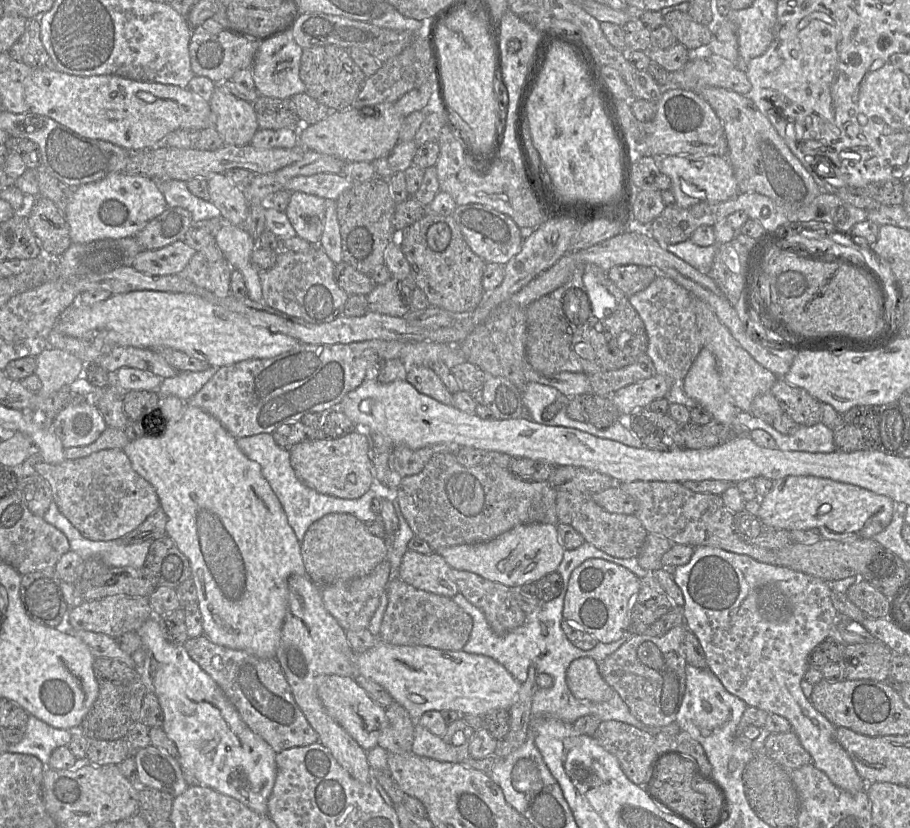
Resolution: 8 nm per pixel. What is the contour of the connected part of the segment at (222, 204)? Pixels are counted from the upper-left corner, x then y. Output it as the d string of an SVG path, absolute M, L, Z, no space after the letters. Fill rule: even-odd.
M223 173L213 174L206 178L211 202L219 209L220 216L234 226L244 227L248 217L248 203L244 189L231 182Z

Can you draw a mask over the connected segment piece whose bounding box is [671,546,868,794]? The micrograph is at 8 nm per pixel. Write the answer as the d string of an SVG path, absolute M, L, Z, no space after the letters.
M714 546L694 547L690 561L687 564L672 568L671 571L674 581L684 596L684 625L698 638L706 657L707 668L719 679L725 689L744 701L747 706L756 707L769 714L777 714L786 718L791 724L792 732L797 735L803 748L811 755L812 764L824 772L835 786L850 794L866 791L868 784L858 775L848 753L836 739L837 727L813 707L801 688L801 681L808 669L809 654L828 636L833 635L834 625L839 618L838 612L832 603L832 589L829 582L785 566L767 564L748 555L730 552Z

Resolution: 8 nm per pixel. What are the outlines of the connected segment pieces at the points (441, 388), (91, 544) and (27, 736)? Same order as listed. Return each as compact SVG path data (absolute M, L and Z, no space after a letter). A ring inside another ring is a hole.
M410 366L406 380L420 393L445 405L452 405L453 394L449 392L440 377L427 366Z
M52 501L43 519L60 530L68 539L70 550L82 559L97 559L109 568L146 567L146 557L153 540L128 544L122 539L95 541L83 536L78 529L59 511Z
M29 715L22 740L8 744L6 752L35 756L47 766L52 751L60 746L68 746L70 739L71 731L54 728Z

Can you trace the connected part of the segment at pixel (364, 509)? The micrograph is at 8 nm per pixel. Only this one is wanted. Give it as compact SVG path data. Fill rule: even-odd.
M261 433L248 437L237 438L237 446L252 461L257 462L265 480L279 499L287 520L293 529L297 539L301 542L309 526L315 521L328 514L351 514L361 521L375 521L382 519L371 509L374 498L386 498L388 494L383 493L382 484L374 482L370 489L357 499L342 499L330 495L324 495L304 485L295 475L290 463L289 451L280 447L274 440L272 434Z

